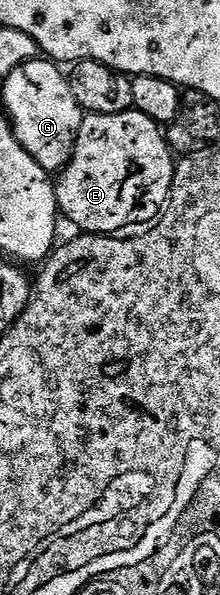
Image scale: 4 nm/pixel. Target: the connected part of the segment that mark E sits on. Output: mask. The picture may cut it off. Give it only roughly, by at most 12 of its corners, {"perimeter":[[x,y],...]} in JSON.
{"perimeter":[[135,107],[89,113],[56,204],[88,235],[168,204],[168,138]]}

